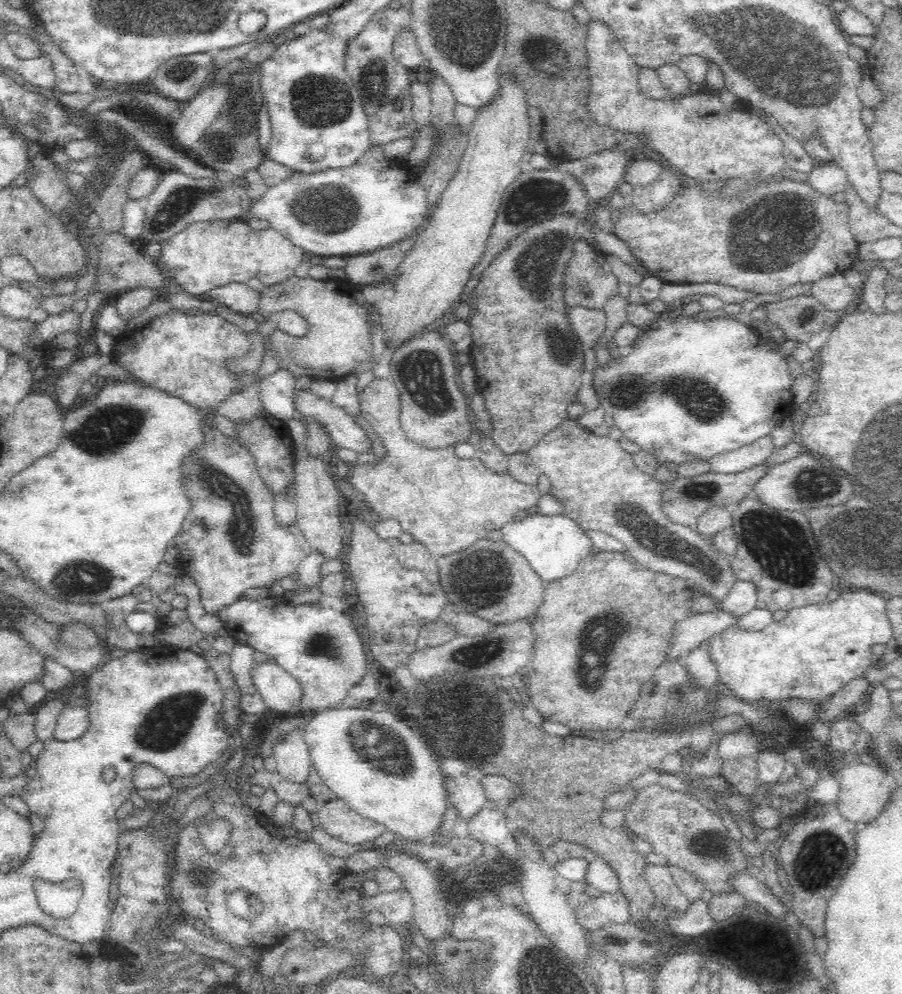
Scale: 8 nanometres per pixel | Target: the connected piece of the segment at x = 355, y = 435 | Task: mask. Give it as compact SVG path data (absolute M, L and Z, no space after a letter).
M296 392L296 394L298 394L296 412L320 420L328 428L334 448L348 448L356 454L358 452L372 454L370 438L344 410L328 404L324 398L318 398L312 392Z

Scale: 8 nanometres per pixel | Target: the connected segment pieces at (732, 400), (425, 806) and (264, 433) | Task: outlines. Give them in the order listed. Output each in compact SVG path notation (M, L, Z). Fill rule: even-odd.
M670 310L660 320L640 328L642 332L634 346L620 350L620 360L600 360L594 376L586 374L586 382L592 382L592 388L596 390L592 398L600 402L606 416L612 418L612 426L616 426L626 440L650 454L650 466L664 466L668 462L676 466L710 462L714 456L744 448L744 444L752 444L762 436L770 436L772 428L796 410L792 402L794 380L788 362L772 352L756 330L734 318L692 320L684 316L676 322L680 316L678 310ZM668 386L680 386L680 400L672 390L666 390Z
M326 708L308 716L304 726L304 738L310 750L310 760L318 770L318 776L326 782L326 788L334 792L340 800L348 804L348 808L362 818L384 826L386 832L394 832L398 838L408 842L432 844L444 842L450 834L444 832L442 820L446 806L446 788L444 788L444 772L442 758L434 760L428 746L418 738L418 730L406 726L392 712L374 712L368 708Z
M266 410L258 412L254 418L248 420L234 420L236 422L236 434L238 444L254 458L256 472L268 490L268 494L278 498L296 498L296 446L292 442L290 428L284 420L278 420L276 416L268 414Z

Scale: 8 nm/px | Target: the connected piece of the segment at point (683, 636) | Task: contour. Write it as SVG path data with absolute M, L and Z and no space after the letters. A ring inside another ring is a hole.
M720 608L714 612L694 614L694 616L678 620L670 630L668 650L664 652L666 662L684 660L688 654L692 654L692 650L704 646L708 642L708 638L712 638L714 634L722 632L724 628L728 628L732 624L738 624L738 620L734 616L722 612Z

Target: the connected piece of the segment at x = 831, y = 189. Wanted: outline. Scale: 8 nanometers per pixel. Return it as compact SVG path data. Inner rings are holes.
M832 160L826 164L816 164L814 170L808 174L808 186L818 192L820 196L834 198L838 192L846 192L848 180L844 170L840 170Z

